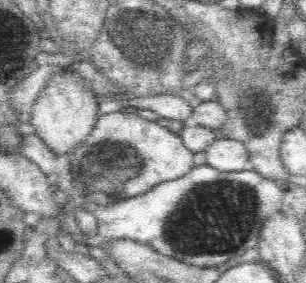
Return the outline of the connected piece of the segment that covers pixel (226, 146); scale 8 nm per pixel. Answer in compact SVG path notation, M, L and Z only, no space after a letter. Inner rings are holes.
M218 137L206 151L206 163L218 171L244 171L250 163L244 143Z

